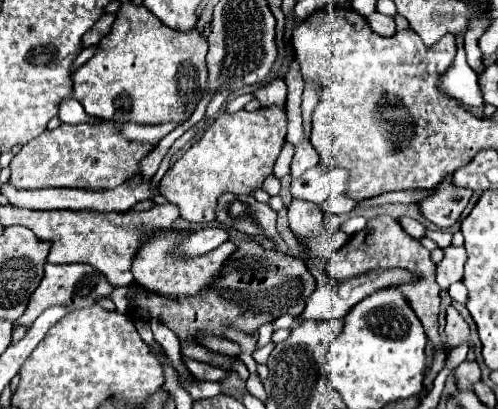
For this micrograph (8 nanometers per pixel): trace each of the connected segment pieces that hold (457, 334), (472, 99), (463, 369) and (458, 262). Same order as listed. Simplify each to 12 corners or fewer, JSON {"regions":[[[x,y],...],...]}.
{"regions":[[[446,308],[444,338],[450,348],[466,342],[470,328],[464,318]],[[464,39],[440,90],[468,106],[482,106],[478,74],[468,66]],[[462,362],[454,370],[458,390],[474,390],[480,382],[476,362]],[[464,246],[444,248],[436,264],[436,282],[448,288],[462,280]]]}

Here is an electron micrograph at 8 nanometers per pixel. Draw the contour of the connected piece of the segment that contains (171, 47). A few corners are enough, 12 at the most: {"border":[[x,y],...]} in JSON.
{"border":[[124,2],[72,74],[90,116],[184,124],[206,38]]}

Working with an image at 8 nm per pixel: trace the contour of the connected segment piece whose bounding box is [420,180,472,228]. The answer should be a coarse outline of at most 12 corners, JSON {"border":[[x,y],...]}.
{"border":[[446,180],[420,210],[434,226],[450,228],[472,190]]}

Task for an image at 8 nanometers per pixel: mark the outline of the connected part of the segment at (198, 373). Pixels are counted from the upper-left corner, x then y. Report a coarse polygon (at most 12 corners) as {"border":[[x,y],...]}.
{"border":[[184,358],[184,364],[196,380],[218,382],[228,371],[212,364]]}

